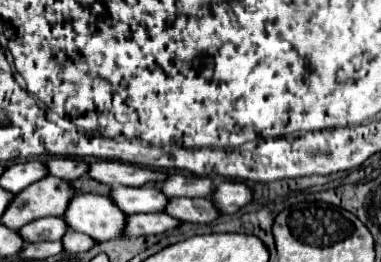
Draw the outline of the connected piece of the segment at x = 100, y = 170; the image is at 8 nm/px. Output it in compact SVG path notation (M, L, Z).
M92 162L88 176L108 186L146 186L152 178L164 178L164 172L128 166L124 162Z

